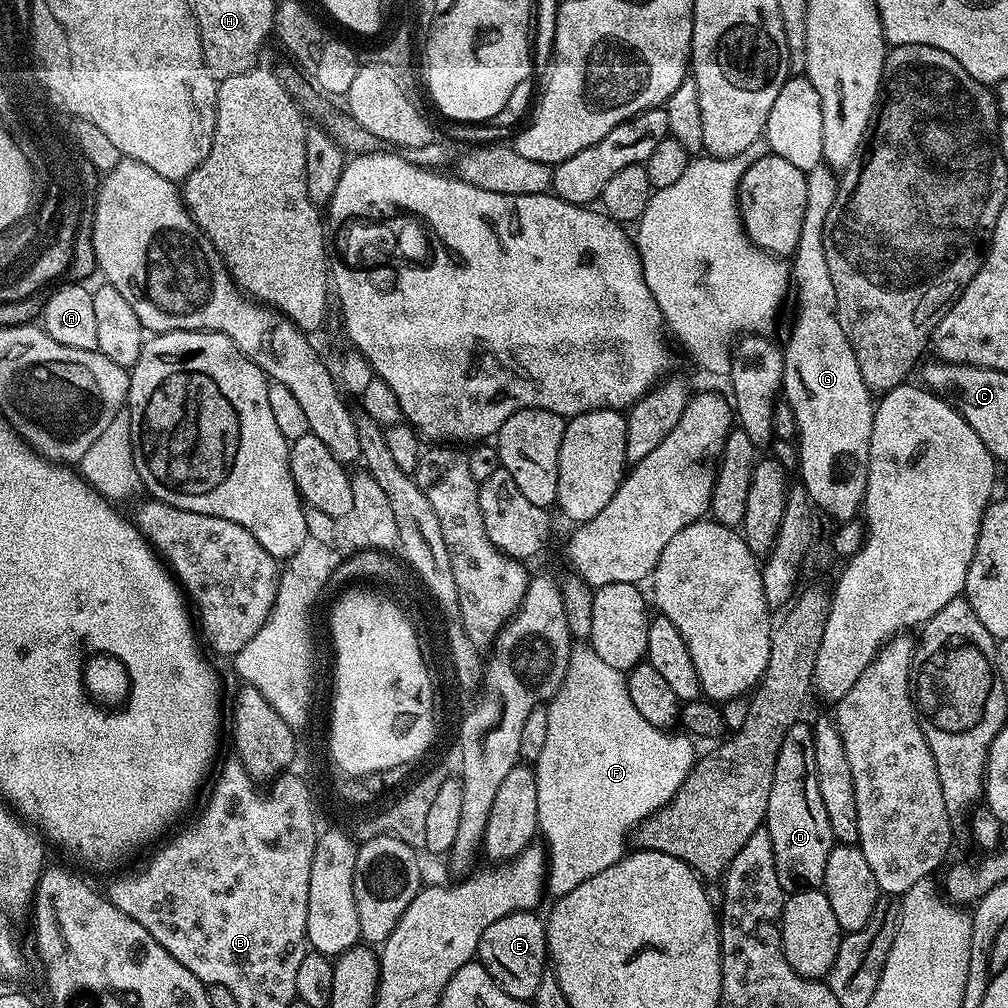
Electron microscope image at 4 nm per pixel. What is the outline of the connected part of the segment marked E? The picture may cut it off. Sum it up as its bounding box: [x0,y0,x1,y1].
[479,911,546,1001]

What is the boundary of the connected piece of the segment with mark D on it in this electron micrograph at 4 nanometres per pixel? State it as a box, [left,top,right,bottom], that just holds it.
[766,722,834,893]

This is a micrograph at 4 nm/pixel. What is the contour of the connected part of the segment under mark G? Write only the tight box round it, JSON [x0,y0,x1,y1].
[782,163,874,522]

